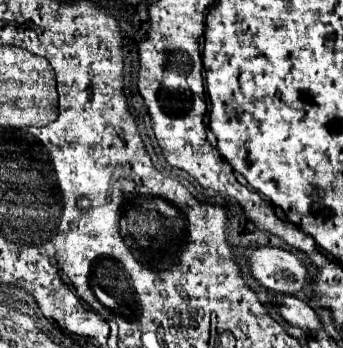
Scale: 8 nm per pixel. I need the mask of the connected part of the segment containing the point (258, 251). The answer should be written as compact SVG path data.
M252 246L246 256L250 274L272 292L296 294L306 284L304 264L288 250L272 246Z

